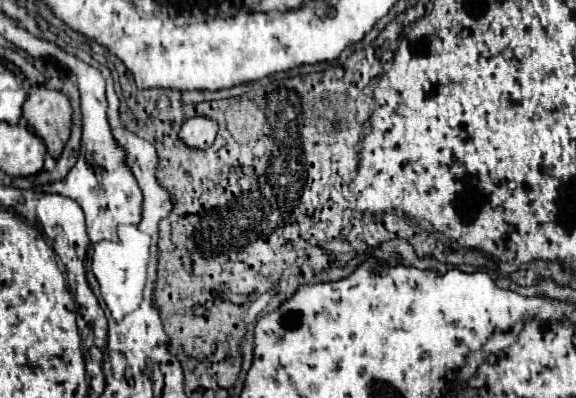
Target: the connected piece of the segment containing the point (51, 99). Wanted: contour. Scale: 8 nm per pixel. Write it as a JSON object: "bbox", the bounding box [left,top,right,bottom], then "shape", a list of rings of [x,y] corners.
{"bbox":[22,85,72,159],"shape":[[[38,85],[30,91],[22,109],[28,127],[44,139],[48,153],[56,159],[62,153],[72,129],[70,99],[62,91]]]}

